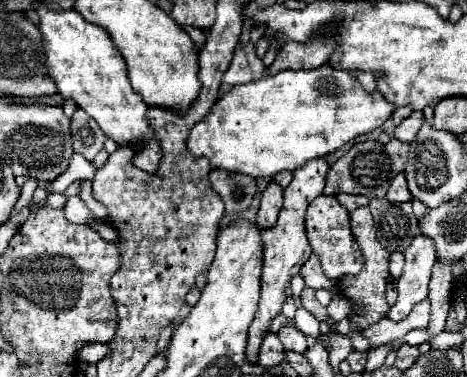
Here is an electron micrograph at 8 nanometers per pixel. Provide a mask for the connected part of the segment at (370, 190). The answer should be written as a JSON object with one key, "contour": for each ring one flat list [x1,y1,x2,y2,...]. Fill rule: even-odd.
{"contour":[[365,140,359,144,353,144,347,154,343,154,329,170,327,184,323,194,363,194,367,198,379,198,385,196,391,180,403,172,405,162,407,162,407,152,409,146,399,140,389,140,387,144,379,144,377,140]]}

